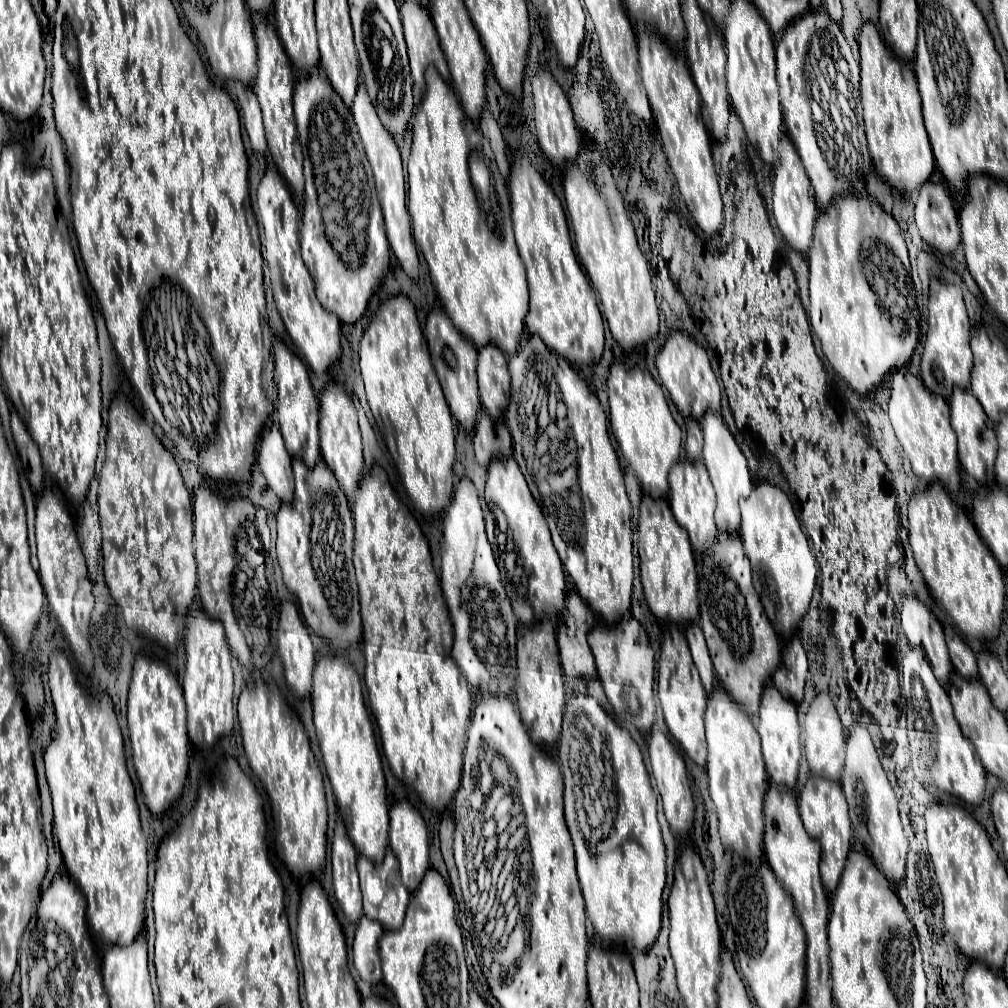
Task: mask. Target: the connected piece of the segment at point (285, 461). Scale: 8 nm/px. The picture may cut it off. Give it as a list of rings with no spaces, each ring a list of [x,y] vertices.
[[[270,425],[260,439],[258,465],[260,465],[262,475],[268,481],[270,489],[280,497],[280,501],[292,503],[294,483],[292,483],[290,455],[286,453],[280,429],[276,425]]]

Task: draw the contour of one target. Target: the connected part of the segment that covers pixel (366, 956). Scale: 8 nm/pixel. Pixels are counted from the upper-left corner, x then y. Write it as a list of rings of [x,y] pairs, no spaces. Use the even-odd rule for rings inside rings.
[[[364,917],[356,927],[352,953],[354,953],[354,967],[362,977],[362,981],[378,983],[382,979],[380,957],[378,957],[378,941],[382,933],[384,929],[380,927],[380,923]]]

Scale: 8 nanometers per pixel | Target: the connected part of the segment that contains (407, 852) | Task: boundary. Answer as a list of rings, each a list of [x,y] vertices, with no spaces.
[[[400,801],[390,809],[390,849],[398,859],[402,883],[414,893],[430,867],[428,829],[422,815],[408,801]]]

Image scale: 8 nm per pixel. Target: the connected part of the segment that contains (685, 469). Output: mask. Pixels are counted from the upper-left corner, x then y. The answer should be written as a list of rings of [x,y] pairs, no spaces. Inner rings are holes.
[[[684,461],[684,463],[678,463],[676,467],[672,467],[672,475],[670,475],[670,509],[672,509],[672,515],[674,515],[676,523],[688,531],[694,553],[702,555],[708,547],[712,547],[714,539],[718,537],[718,529],[714,525],[716,495],[714,495],[714,487],[712,487],[712,483],[708,479],[708,471],[702,465],[702,461],[696,461],[696,463]]]

